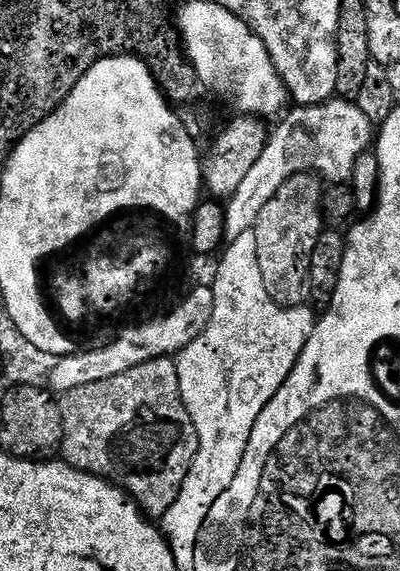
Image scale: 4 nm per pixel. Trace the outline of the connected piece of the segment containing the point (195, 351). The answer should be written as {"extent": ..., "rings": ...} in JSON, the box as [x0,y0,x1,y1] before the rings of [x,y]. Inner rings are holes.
{"extent":[175,233,317,480],"rings":[[[254,233],[243,234],[227,249],[231,250],[222,251],[223,267],[216,272],[213,281],[215,315],[209,320],[206,330],[202,330],[199,338],[181,351],[175,362],[179,393],[183,396],[185,408],[191,411],[191,423],[199,441],[195,458],[211,458],[211,480],[222,480],[227,470],[233,470],[237,449],[245,449],[249,444],[253,424],[257,424],[257,416],[261,416],[263,403],[273,400],[281,380],[293,372],[296,357],[315,331],[317,321],[316,311],[310,305],[285,307],[272,303],[269,292],[263,289],[261,268],[255,264]]]}

